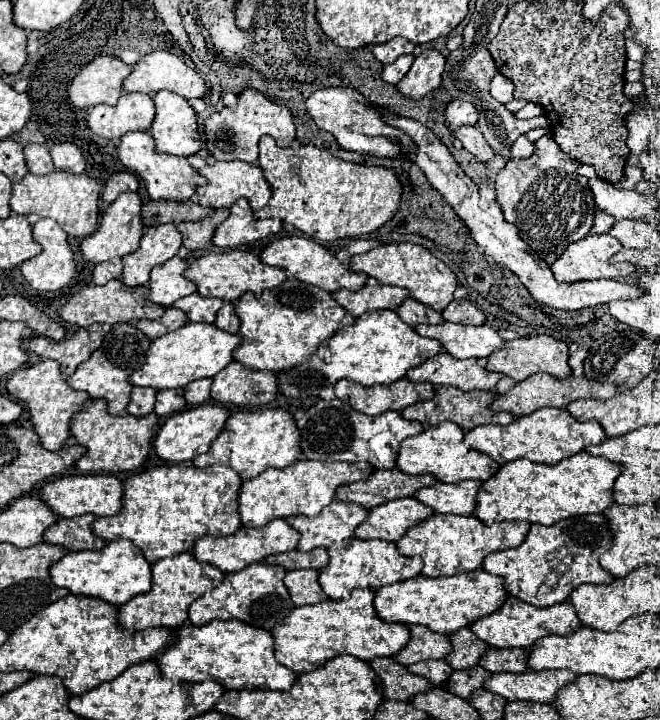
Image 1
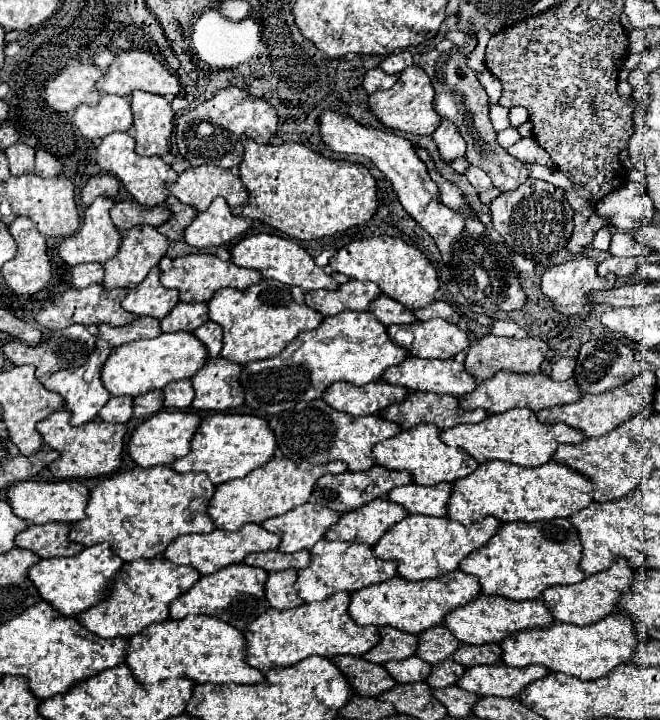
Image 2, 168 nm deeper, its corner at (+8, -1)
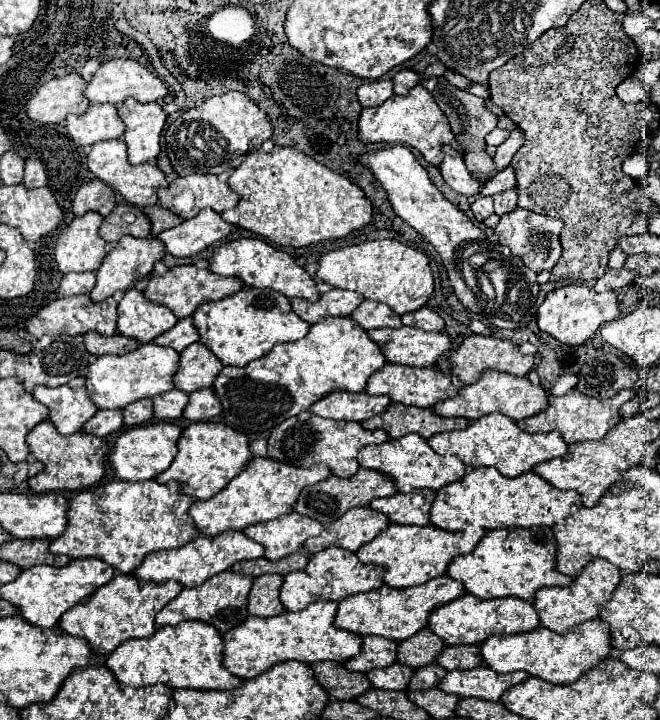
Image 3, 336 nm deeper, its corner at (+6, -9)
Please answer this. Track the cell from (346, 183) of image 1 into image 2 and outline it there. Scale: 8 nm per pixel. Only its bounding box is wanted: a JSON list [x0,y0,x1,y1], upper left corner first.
[242,138,376,240]

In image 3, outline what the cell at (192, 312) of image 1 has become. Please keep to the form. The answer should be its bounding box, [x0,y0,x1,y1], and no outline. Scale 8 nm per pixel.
[154,318,198,352]

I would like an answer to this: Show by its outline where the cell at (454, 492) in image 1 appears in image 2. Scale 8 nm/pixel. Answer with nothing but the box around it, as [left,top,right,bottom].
[388,482,452,516]

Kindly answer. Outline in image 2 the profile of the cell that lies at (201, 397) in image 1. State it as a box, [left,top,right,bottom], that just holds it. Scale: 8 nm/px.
[164,380,194,410]

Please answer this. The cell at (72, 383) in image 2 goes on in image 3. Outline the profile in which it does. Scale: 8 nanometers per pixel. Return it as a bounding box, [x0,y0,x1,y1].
[32,378,98,436]

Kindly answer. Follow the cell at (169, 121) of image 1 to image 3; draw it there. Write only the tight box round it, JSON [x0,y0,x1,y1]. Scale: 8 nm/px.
[118,98,166,164]

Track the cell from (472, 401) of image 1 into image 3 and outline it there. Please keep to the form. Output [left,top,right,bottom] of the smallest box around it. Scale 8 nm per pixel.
[364,404,468,438]

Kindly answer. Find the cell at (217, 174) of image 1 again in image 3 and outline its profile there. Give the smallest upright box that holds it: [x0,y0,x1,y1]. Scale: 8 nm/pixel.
[158,174,238,220]

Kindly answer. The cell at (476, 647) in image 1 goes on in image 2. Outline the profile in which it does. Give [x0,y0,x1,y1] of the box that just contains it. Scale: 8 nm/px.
[416,624,462,666]

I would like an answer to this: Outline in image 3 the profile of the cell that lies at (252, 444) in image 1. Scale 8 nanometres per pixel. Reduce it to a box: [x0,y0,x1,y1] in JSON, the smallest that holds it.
[156,422,252,500]

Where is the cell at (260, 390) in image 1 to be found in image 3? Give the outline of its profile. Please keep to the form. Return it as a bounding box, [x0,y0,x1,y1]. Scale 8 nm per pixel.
[182,388,222,422]

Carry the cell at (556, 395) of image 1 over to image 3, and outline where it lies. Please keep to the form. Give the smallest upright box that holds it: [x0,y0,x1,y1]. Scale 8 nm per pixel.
[432,370,548,422]

